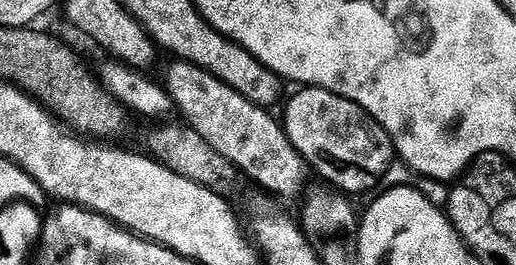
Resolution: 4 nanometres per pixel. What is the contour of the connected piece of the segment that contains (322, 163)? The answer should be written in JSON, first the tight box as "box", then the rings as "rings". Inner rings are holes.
{"box":[283,86,395,196],"rings":[[[302,86],[298,91],[289,104],[284,104],[283,126],[291,145],[316,174],[318,171],[327,182],[334,183],[338,192],[353,196],[371,190],[388,173],[393,159],[395,163],[389,134],[359,105],[327,89]]]}

